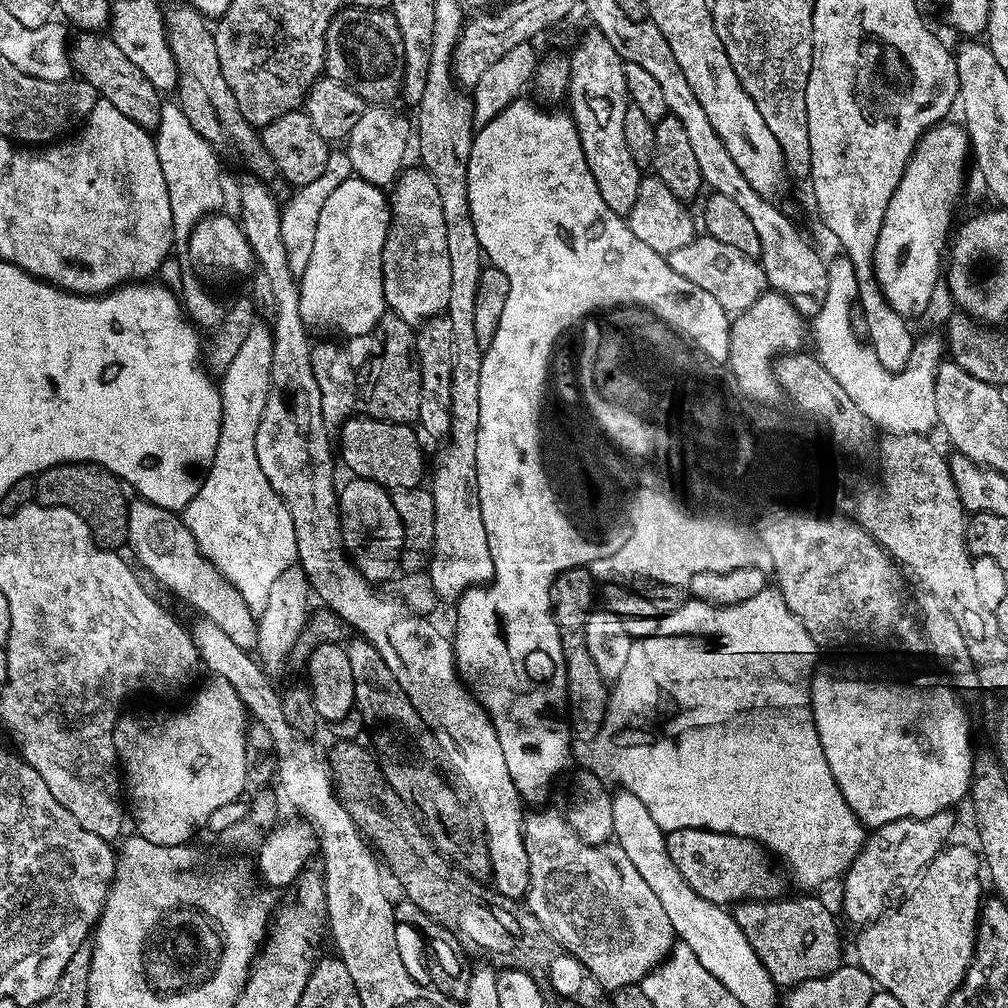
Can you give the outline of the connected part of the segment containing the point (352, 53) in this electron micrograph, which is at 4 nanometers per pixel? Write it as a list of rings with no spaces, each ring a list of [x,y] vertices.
[[[379,8],[341,9],[329,22],[324,35],[324,72],[328,78],[340,81],[373,105],[384,106],[392,102],[388,100],[397,99],[404,81],[404,51],[402,30],[398,30],[398,22],[392,17],[391,11]]]

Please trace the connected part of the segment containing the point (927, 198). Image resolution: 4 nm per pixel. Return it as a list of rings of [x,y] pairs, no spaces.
[[[941,122],[929,128],[922,139],[907,170],[902,174],[902,182],[898,182],[898,190],[894,190],[894,198],[890,198],[890,206],[886,206],[886,218],[882,218],[882,230],[878,234],[878,246],[874,248],[874,270],[876,281],[880,283],[880,292],[899,316],[913,318],[920,316],[932,304],[932,295],[936,292],[936,283],[942,280],[942,257],[954,228],[952,211],[956,208],[956,199],[964,188],[964,171],[970,168],[970,147],[967,132],[959,123]]]

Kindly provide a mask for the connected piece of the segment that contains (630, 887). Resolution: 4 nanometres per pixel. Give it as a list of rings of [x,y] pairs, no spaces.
[[[559,811],[531,820],[532,817],[526,824],[529,854],[527,911],[532,912],[538,922],[542,922],[546,934],[550,934],[550,938],[554,938],[554,942],[568,955],[580,961],[605,990],[639,985],[648,972],[668,959],[678,940],[673,923],[668,919],[666,910],[662,909],[662,902],[658,902],[654,890],[646,886],[642,874],[634,870],[634,862],[626,858],[626,850],[622,850],[619,844],[586,844]]]

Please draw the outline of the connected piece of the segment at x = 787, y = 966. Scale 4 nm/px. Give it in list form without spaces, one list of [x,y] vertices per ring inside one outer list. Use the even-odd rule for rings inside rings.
[[[772,898],[763,905],[764,917],[748,932],[748,940],[754,946],[762,966],[770,974],[770,978],[781,989],[791,990],[797,984],[828,976],[842,963],[840,957],[840,932],[836,929],[837,917],[822,906],[816,898],[810,900],[784,900],[785,898]]]

